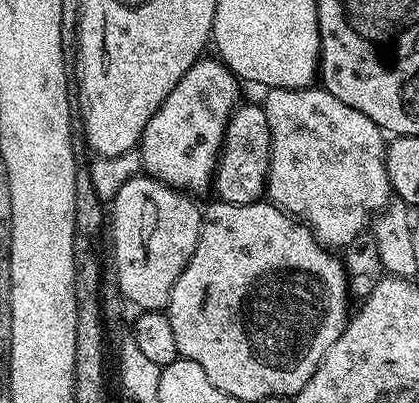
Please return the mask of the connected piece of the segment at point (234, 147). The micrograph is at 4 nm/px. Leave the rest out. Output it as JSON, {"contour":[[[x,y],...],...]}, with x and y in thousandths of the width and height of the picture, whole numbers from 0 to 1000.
{"contour":[[[568,258],[537,318],[527,357],[527,387],[518,392],[518,427],[508,434],[506,467],[518,469],[516,496],[587,509],[635,486],[632,457],[642,442],[647,395],[647,315],[637,315],[637,285],[621,258]]]}

